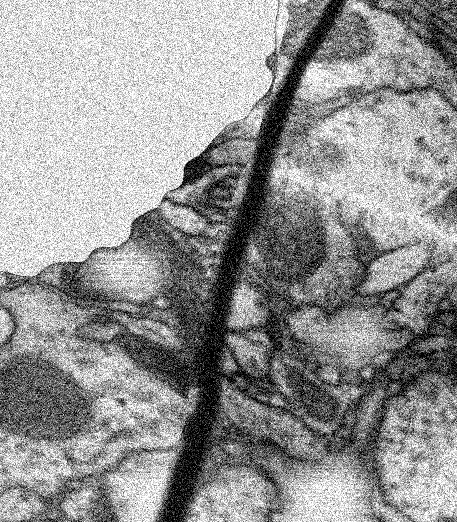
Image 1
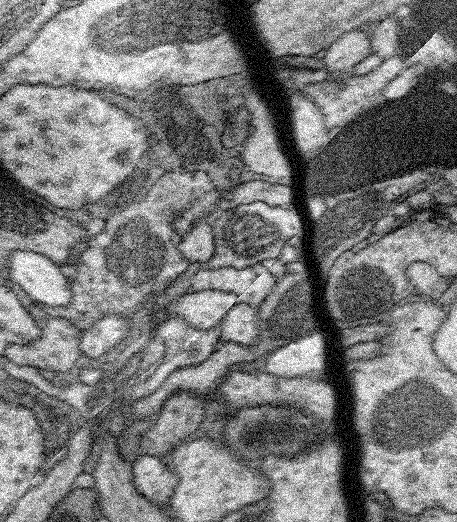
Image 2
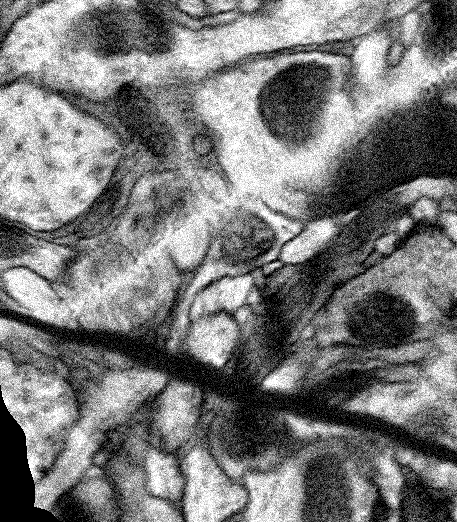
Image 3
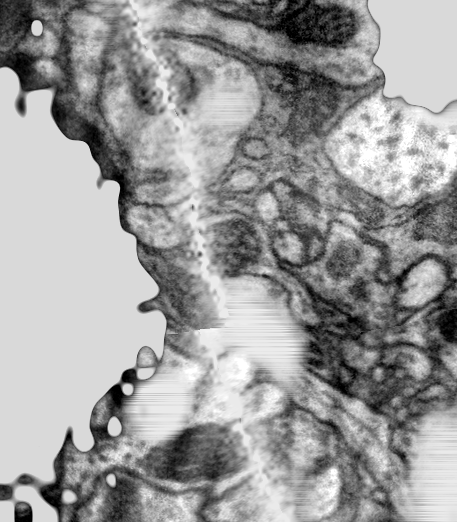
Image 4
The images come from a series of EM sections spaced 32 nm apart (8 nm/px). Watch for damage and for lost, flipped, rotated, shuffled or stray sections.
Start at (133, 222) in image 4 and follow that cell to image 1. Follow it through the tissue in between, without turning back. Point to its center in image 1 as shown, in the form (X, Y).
(178, 216)

